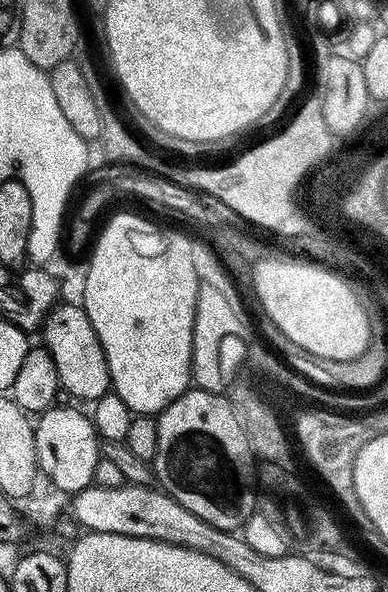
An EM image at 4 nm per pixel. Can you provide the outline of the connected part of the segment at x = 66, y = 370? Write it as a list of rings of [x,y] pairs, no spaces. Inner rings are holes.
[[[57,304],[56,308],[44,319],[43,333],[42,345],[50,351],[54,359],[54,367],[58,367],[60,388],[68,391],[77,402],[95,403],[98,398],[112,389],[112,380],[106,363],[106,355],[102,351],[102,343],[94,331],[94,323],[90,323],[88,312],[83,304]]]

